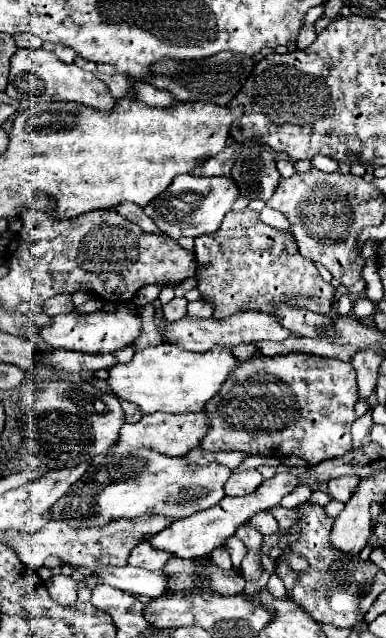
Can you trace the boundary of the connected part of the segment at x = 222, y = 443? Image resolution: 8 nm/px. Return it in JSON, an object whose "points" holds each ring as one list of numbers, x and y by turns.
{"points":[[252,356,230,372,204,412,210,428,200,446,206,452,238,450,258,456,300,456,310,466,352,450,350,426,356,420,356,372,350,362,312,356]]}

